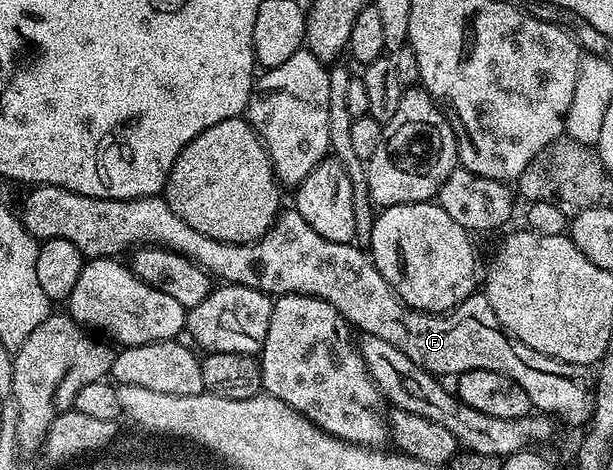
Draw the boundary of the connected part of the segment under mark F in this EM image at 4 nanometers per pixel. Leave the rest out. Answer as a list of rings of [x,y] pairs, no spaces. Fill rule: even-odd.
[[[32,186],[29,191],[18,217],[37,240],[70,240],[88,260],[120,256],[129,248],[164,246],[197,262],[213,279],[234,286],[249,286],[269,296],[305,294],[321,298],[342,315],[349,327],[356,329],[357,326],[363,335],[381,337],[394,344],[414,364],[435,376],[459,376],[471,370],[489,369],[492,374],[504,374],[522,388],[552,388],[552,376],[568,380],[566,376],[580,374],[585,369],[534,352],[534,348],[522,344],[522,340],[512,334],[505,336],[504,348],[498,346],[494,334],[490,336],[486,326],[476,320],[476,292],[445,314],[427,314],[425,310],[408,306],[392,291],[382,272],[378,272],[360,246],[322,240],[294,208],[285,209],[258,241],[234,244],[194,232],[190,224],[170,212],[168,203],[160,196],[91,198],[57,186]]]

